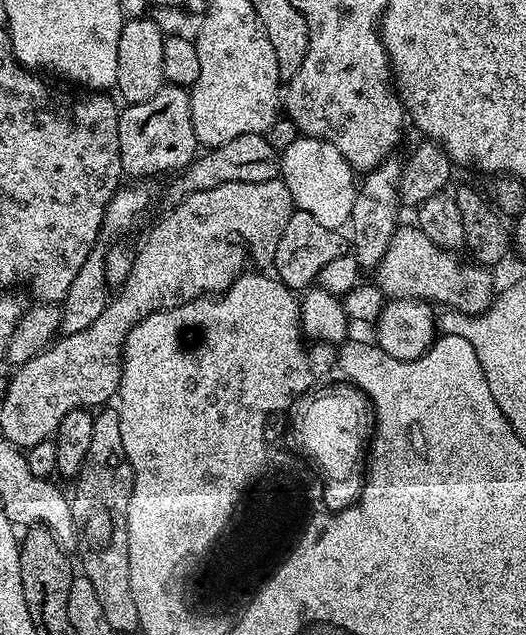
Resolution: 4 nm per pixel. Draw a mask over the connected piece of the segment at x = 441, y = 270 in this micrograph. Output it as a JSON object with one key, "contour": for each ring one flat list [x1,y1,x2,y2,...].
{"contour":[[418,227,405,229,398,228,393,234,391,243,383,255,383,259,375,268,375,284,385,292,386,298,400,299,402,301,427,301,434,306,444,307,449,311,476,315,485,312,493,304,495,288,493,289,493,277,484,265,470,263,468,260,460,261,456,252,440,249]]}

